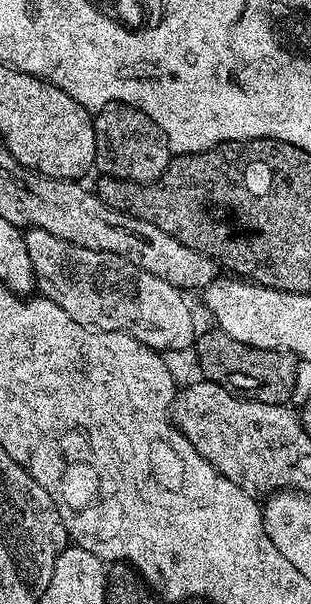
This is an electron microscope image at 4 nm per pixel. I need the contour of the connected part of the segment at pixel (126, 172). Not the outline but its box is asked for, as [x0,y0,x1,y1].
[93,103,172,185]

